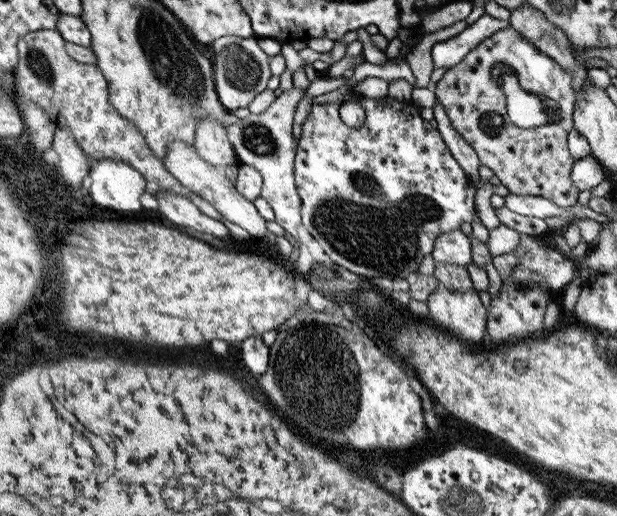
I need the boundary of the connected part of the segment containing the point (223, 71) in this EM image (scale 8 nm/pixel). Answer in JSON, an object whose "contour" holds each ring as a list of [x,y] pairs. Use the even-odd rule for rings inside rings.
{"contour":[[[220,37],[211,42],[216,94],[219,101],[230,111],[246,108],[252,99],[268,86],[271,73],[269,56],[260,49],[257,37]]]}

